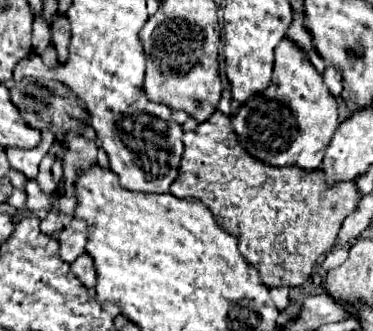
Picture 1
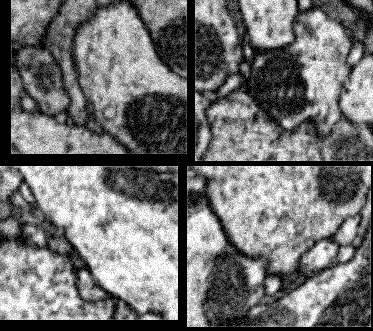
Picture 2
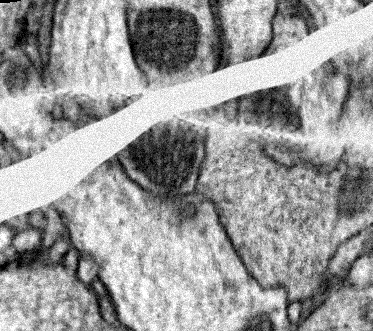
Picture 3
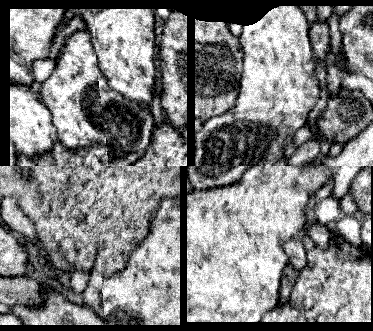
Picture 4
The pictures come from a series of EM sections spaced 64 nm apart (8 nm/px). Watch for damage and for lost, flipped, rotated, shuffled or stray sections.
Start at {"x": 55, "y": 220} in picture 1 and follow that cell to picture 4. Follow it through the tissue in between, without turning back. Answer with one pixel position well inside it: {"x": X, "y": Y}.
{"x": 320, "y": 236}

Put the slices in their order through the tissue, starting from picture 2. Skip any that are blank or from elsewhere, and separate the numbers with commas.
2, 3, 4, 1

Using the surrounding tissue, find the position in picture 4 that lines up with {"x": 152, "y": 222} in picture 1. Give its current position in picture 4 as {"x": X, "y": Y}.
{"x": 217, "y": 226}

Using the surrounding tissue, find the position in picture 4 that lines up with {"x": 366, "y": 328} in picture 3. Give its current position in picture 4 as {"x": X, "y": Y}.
{"x": 3, "y": 308}

